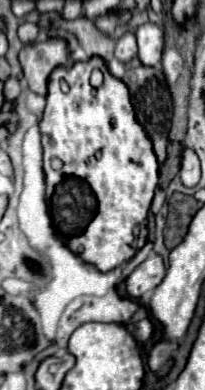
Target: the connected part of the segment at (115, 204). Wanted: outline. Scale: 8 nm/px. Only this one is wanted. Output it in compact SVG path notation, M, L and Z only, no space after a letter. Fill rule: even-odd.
M91 58L89 62L75 62L71 70L53 70L49 76L49 94L43 120L39 122L41 142L43 142L43 170L47 176L47 200L49 200L49 214L51 214L51 196L55 188L65 178L81 178L93 190L97 198L97 212L93 220L87 224L83 234L63 238L59 232L57 236L61 242L83 262L93 264L99 272L109 272L135 256L135 252L147 242L147 212L153 200L153 192L157 188L159 178L159 164L141 124L137 124L133 116L133 106L129 104L129 90L121 80L115 80L105 62L101 58ZM93 70L103 72L103 84L93 88L89 84L89 76ZM53 158L59 158L63 166L59 170L53 168Z

